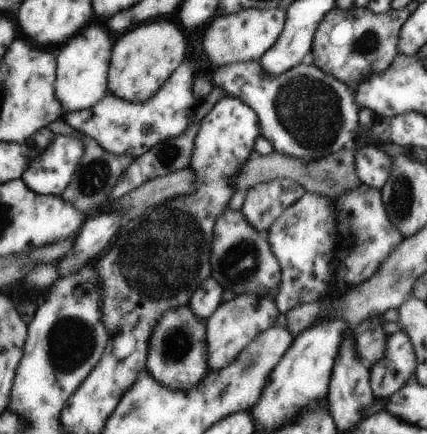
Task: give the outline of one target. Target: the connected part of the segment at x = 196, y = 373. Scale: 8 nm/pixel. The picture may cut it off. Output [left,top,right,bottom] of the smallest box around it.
[148,304,206,390]

